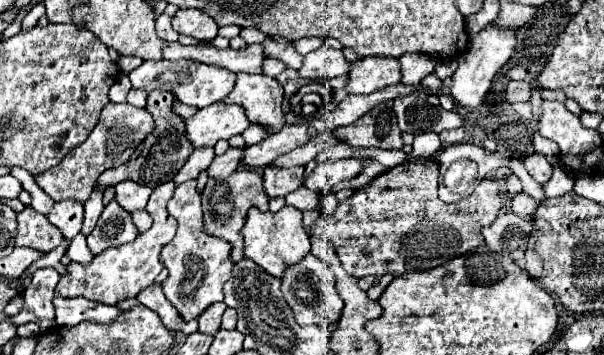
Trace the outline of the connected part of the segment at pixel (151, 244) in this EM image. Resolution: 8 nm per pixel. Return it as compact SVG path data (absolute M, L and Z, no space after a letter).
M167 182L167 184L159 184L159 188L153 190L146 207L151 214L153 211L153 226L139 234L135 238L135 242L131 244L123 244L117 248L107 248L105 252L93 256L93 260L89 264L79 264L79 262L69 262L67 264L67 274L61 276L55 294L63 296L63 298L75 298L79 296L79 286L85 286L85 298L101 302L101 304L119 304L127 298L135 298L141 290L149 288L157 274L163 270L163 262L159 260L159 252L161 248L175 236L177 230L177 222L175 218L167 212L167 200L173 196L175 190L175 182Z

